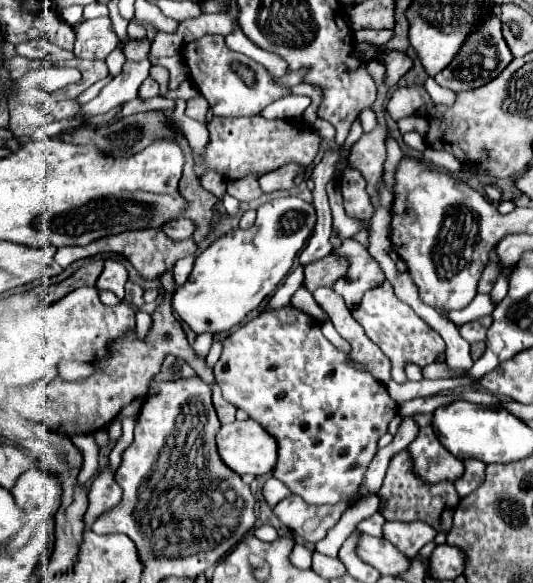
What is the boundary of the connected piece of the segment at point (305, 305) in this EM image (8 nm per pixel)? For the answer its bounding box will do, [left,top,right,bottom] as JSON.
[291,289,327,323]

